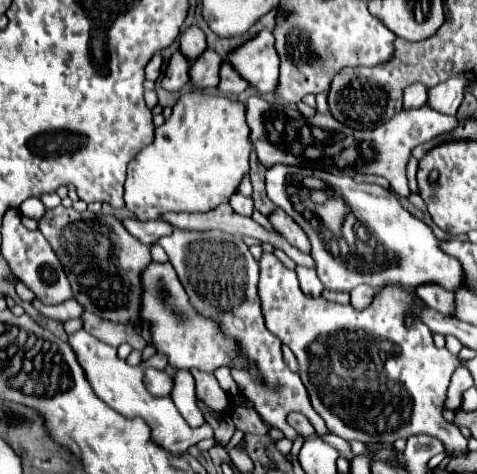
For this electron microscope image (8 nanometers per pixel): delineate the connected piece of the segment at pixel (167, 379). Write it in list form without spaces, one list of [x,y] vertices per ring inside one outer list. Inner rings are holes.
[[[146,367],[144,371],[144,385],[148,385],[148,391],[156,397],[164,397],[172,391],[172,375],[174,375],[174,369],[168,367],[166,371],[156,371],[156,369],[150,369]]]

